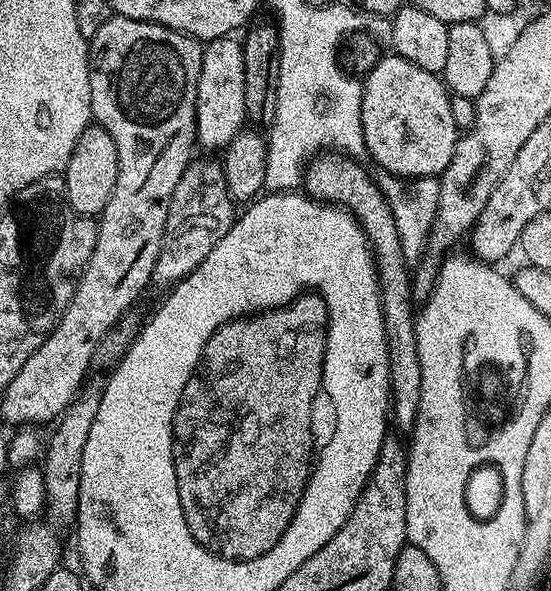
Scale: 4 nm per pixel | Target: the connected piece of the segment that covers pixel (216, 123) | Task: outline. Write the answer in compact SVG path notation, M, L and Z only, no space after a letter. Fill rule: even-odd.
M236 36L216 37L208 42L201 51L201 74L197 84L197 139L196 144L205 149L221 151L246 124L245 104L243 103L243 51L241 41Z

